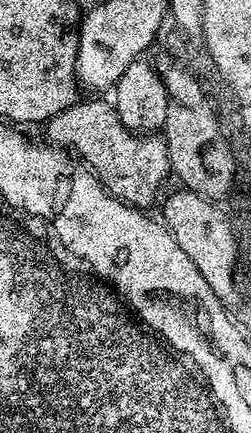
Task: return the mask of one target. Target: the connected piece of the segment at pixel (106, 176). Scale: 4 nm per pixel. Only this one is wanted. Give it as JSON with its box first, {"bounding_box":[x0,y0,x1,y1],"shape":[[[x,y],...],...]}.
{"bounding_box":[47,97,172,209],"shape":[[[92,97],[89,103],[77,101],[48,120],[47,142],[67,148],[83,166],[100,178],[101,185],[116,199],[130,207],[148,209],[156,198],[161,198],[160,190],[170,179],[172,167],[167,142],[163,134],[140,134],[122,125],[115,106],[111,102],[99,103],[96,99],[99,98]]]}

